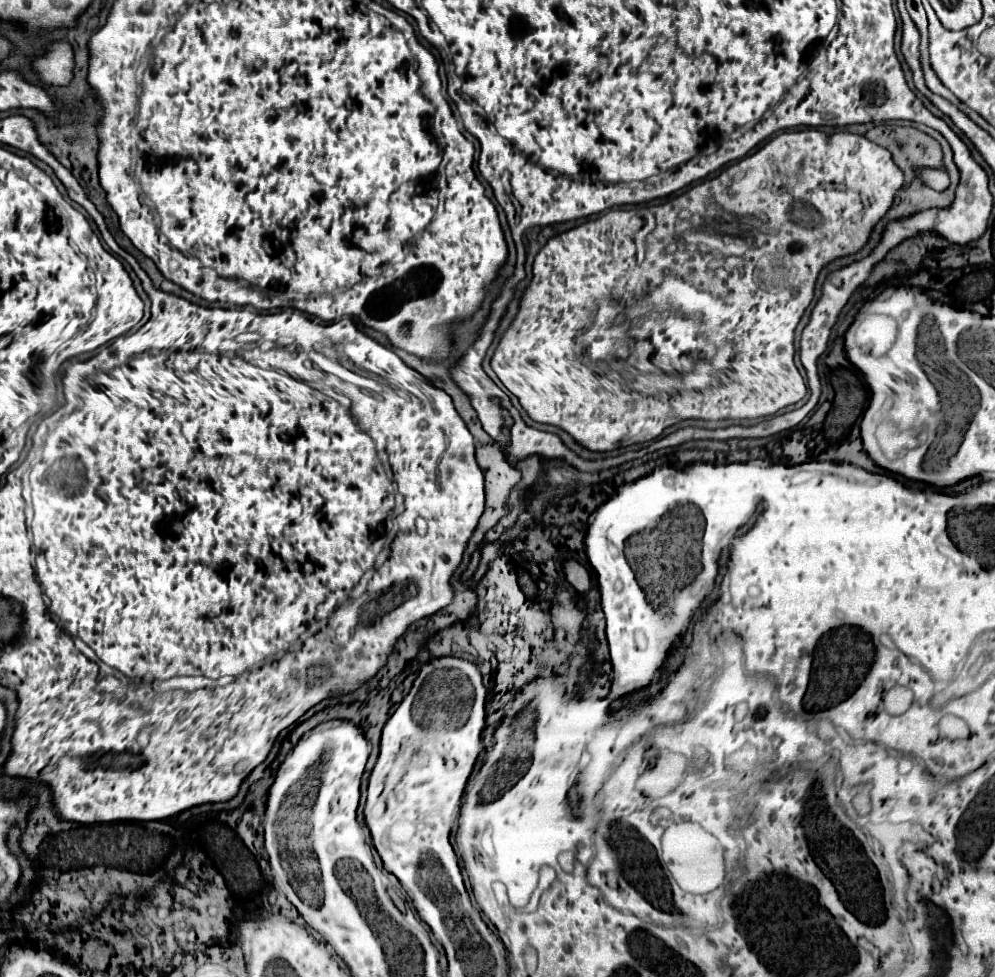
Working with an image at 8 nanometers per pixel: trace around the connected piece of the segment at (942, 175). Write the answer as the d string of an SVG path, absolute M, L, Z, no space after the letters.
M922 169L922 171L920 171L920 179L922 179L928 187L932 187L932 189L940 193L945 191L950 184L948 174L946 171L940 169Z

